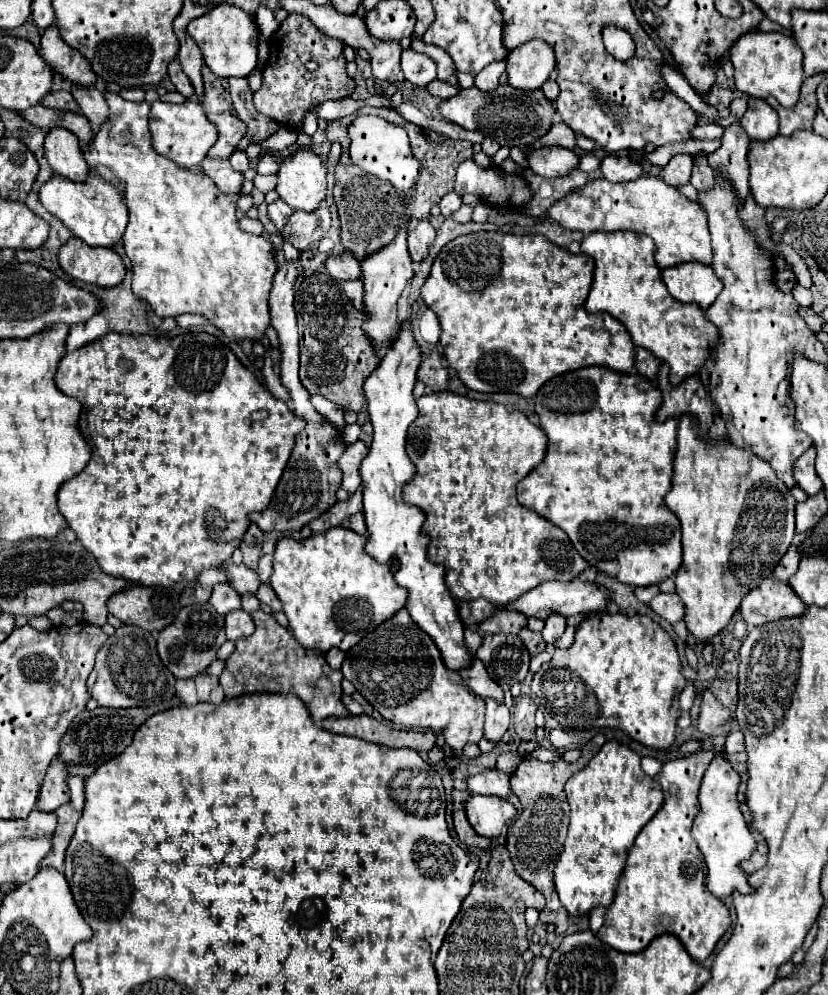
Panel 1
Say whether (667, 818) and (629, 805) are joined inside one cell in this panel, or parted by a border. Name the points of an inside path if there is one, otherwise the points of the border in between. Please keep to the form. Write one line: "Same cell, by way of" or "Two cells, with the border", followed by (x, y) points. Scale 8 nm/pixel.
Two cells, with the border (637, 837), (638, 833), (646, 826), (646, 823), (649, 823), (650, 819), (653, 819), (663, 807), (665, 795), (662, 788)

